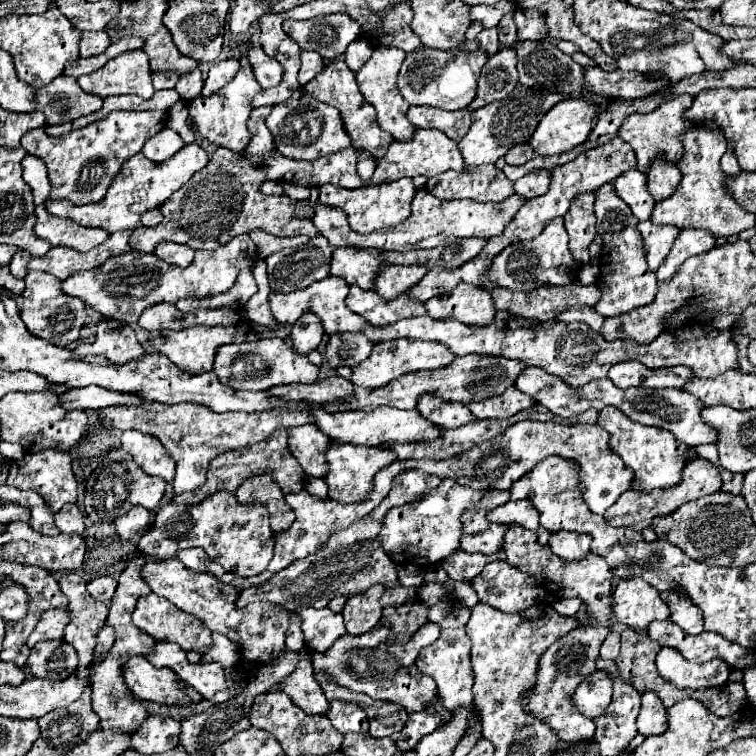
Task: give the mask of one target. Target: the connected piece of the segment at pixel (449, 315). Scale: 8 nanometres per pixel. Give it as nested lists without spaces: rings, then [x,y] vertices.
[[[466,283],[446,295],[436,295],[434,299],[428,299],[424,305],[432,319],[456,319],[460,323],[478,327],[490,325],[496,315],[490,293]]]

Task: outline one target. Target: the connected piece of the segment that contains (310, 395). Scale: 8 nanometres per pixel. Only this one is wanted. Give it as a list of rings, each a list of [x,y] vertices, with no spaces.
[[[342,377],[320,379],[314,385],[292,383],[290,387],[270,387],[266,389],[268,397],[276,397],[282,401],[312,401],[312,403],[330,403],[334,399],[348,399],[354,385]]]

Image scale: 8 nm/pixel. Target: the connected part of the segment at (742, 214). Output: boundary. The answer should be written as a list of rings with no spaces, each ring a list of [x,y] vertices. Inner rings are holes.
[[[694,127],[688,133],[680,135],[680,141],[684,155],[676,165],[682,171],[682,181],[678,185],[678,191],[670,199],[656,203],[652,221],[670,223],[678,229],[706,229],[716,237],[732,237],[742,233],[744,229],[754,227],[754,215],[732,197],[726,185],[726,175],[720,169],[720,157],[728,149],[724,135],[708,127]]]

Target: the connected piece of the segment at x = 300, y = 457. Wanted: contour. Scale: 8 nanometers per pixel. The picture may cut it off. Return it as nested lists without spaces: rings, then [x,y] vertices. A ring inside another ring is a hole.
[[[302,425],[288,429],[288,449],[292,457],[302,465],[306,475],[324,477],[326,473],[326,447],[330,445],[330,437],[324,435],[318,425]]]

